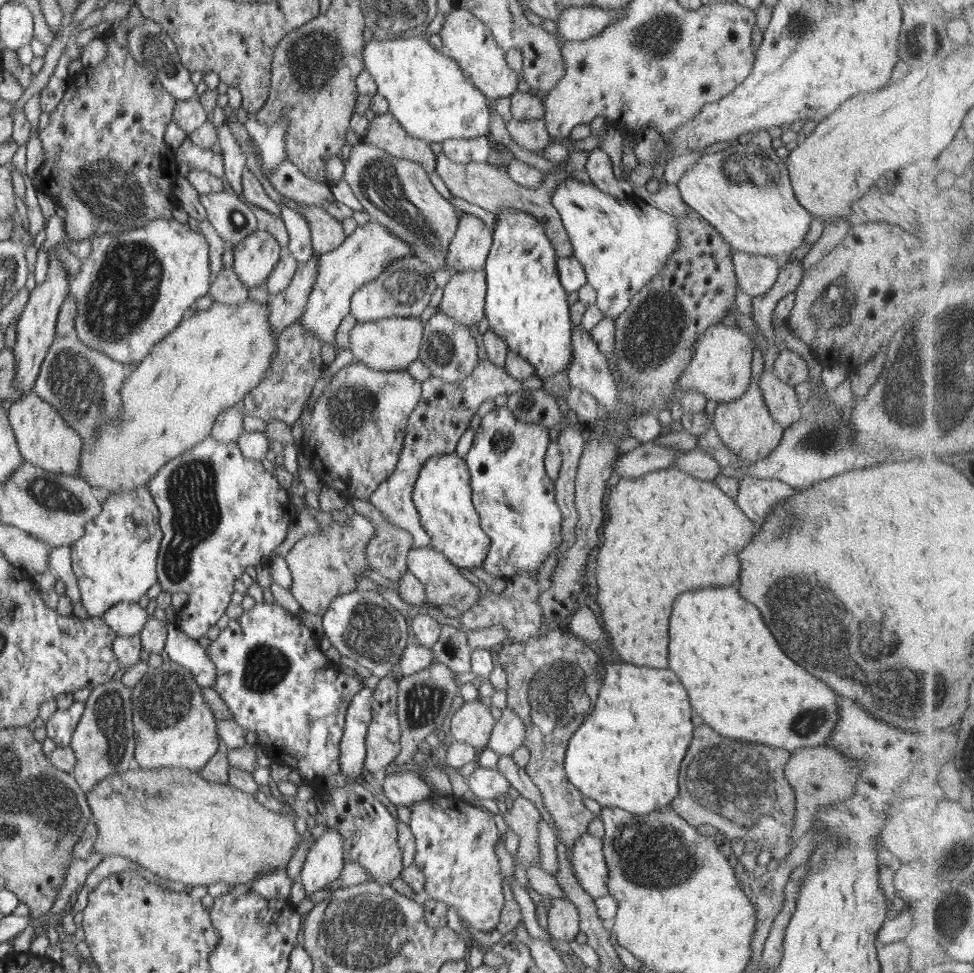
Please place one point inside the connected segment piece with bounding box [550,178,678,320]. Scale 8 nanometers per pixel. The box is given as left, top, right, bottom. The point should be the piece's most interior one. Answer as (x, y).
(620, 246)

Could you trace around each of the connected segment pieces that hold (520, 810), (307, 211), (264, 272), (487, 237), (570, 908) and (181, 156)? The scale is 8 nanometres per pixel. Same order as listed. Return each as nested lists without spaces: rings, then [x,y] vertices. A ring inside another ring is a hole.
[[[520,796],[503,805],[498,819],[498,822],[505,824],[515,836],[519,837],[515,859],[524,869],[529,867],[529,863],[538,866],[537,822],[539,820],[539,811],[535,805]]]
[[[284,198],[282,202],[305,219],[315,255],[331,252],[341,245],[345,238],[341,230],[341,221],[331,217],[321,206],[298,203],[287,198]]]
[[[258,226],[231,249],[233,273],[248,290],[265,283],[277,265],[280,246],[272,234]]]
[[[463,213],[458,216],[456,231],[445,253],[445,267],[451,273],[483,270],[491,244],[491,230],[481,219]]]
[[[563,896],[549,900],[547,910],[547,932],[562,945],[575,938],[578,930],[576,906]]]
[[[187,138],[173,151],[173,158],[183,168],[199,168],[201,171],[213,172],[223,176],[222,157],[213,155],[211,148],[199,148]]]

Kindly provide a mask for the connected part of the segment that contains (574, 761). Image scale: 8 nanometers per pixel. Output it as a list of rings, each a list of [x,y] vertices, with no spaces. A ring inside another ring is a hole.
[[[605,662],[605,678],[597,694],[593,712],[585,716],[573,732],[564,753],[566,779],[577,792],[595,801],[601,808],[621,808],[630,816],[641,816],[665,806],[677,794],[677,768],[691,740],[691,708],[673,671],[667,668],[635,666],[631,663]]]

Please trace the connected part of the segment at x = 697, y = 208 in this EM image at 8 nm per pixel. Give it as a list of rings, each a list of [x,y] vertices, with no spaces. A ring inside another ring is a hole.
[[[735,141],[734,146],[723,151],[701,154],[677,180],[680,199],[718,232],[732,252],[782,259],[803,243],[809,230],[810,214],[796,201],[790,180],[786,178],[784,157],[777,157],[775,151],[758,147],[750,141]]]

